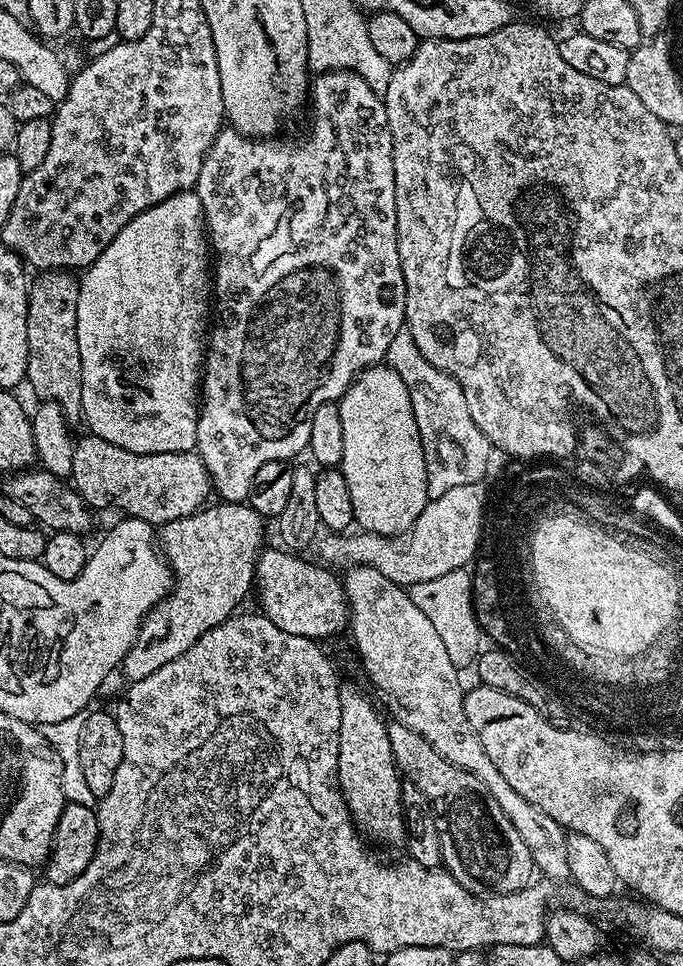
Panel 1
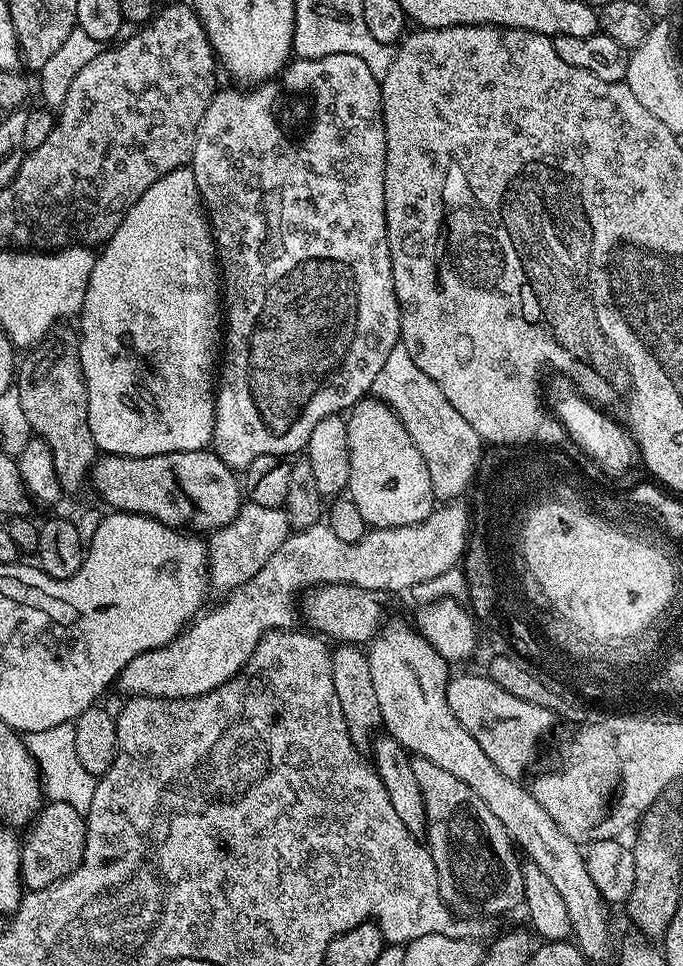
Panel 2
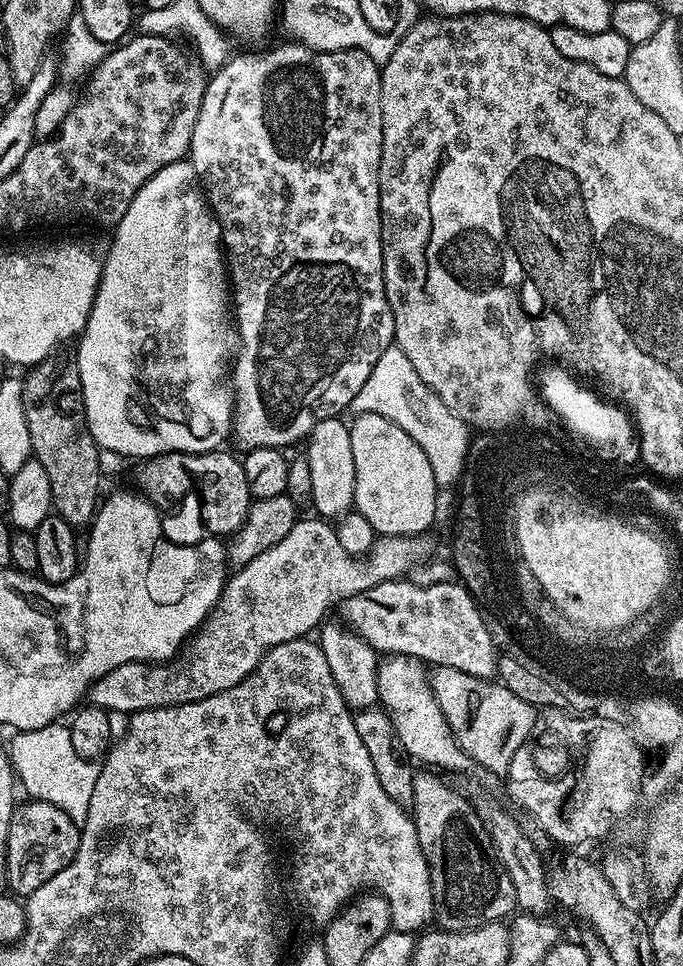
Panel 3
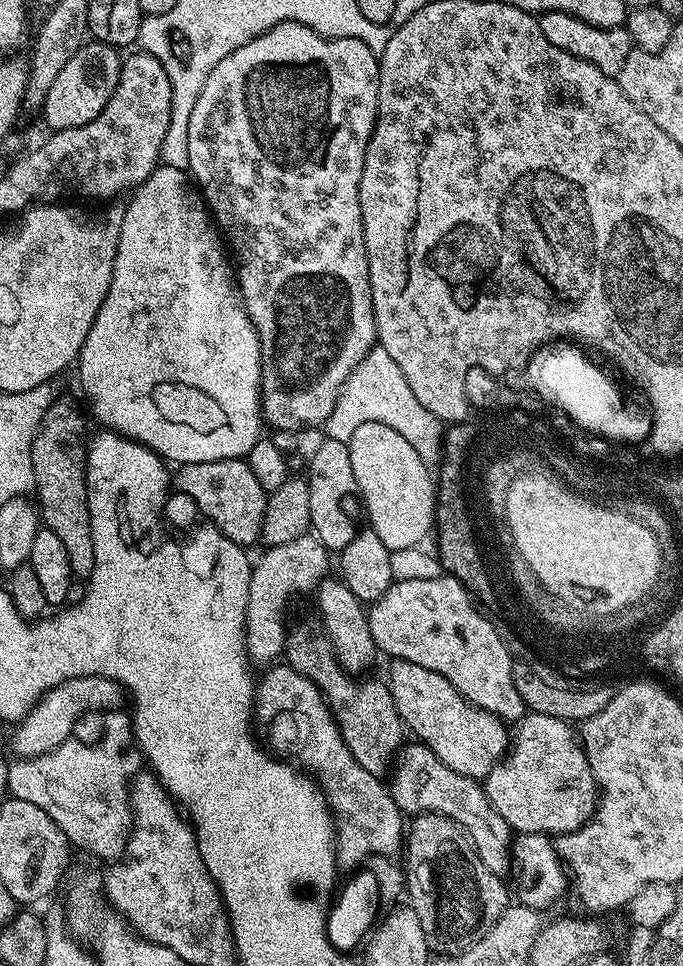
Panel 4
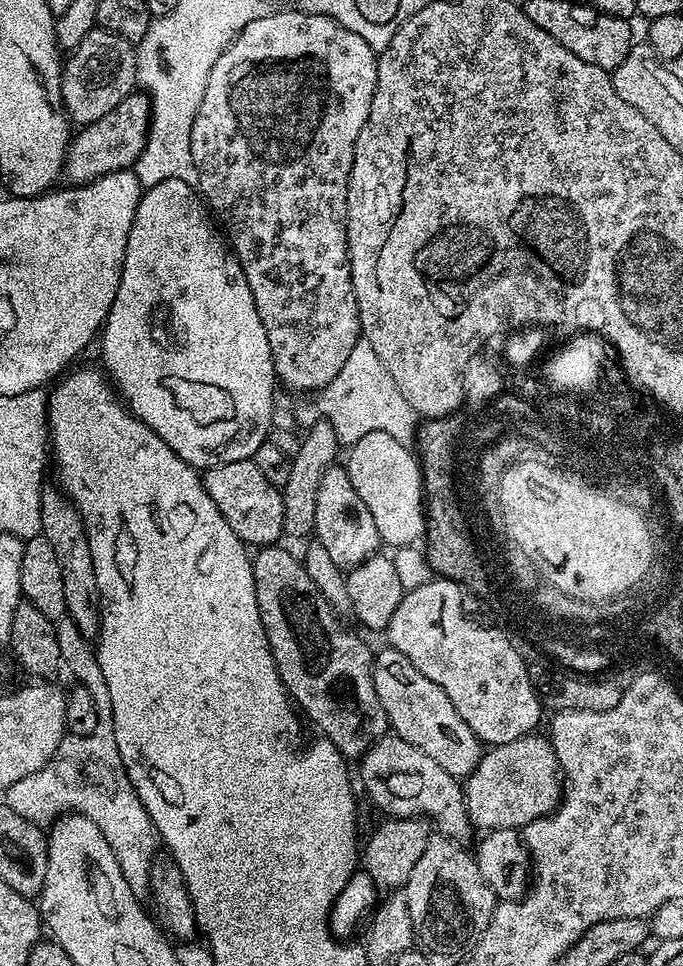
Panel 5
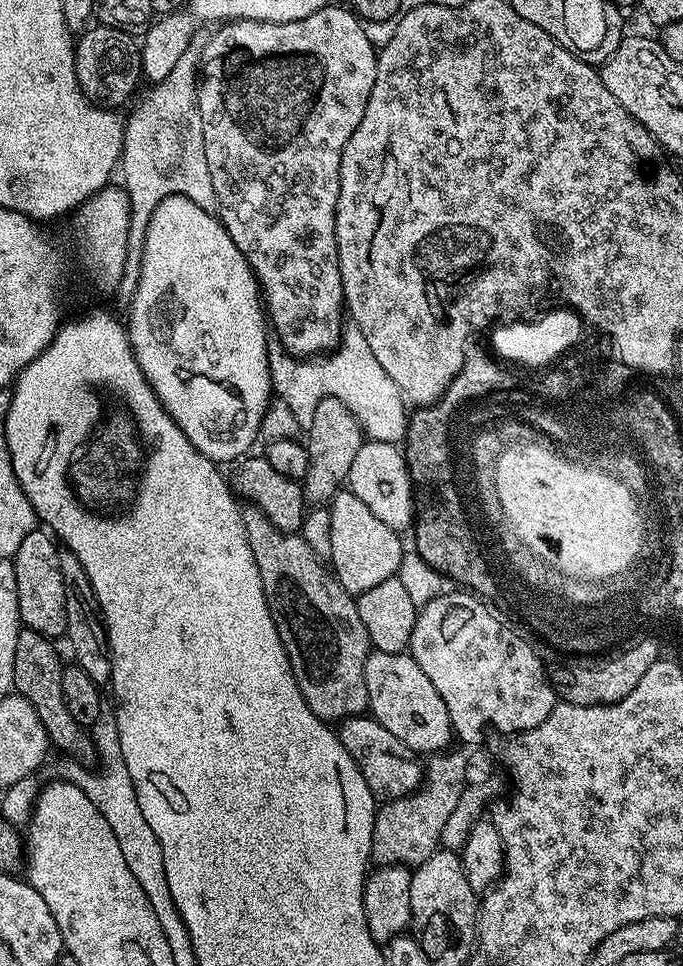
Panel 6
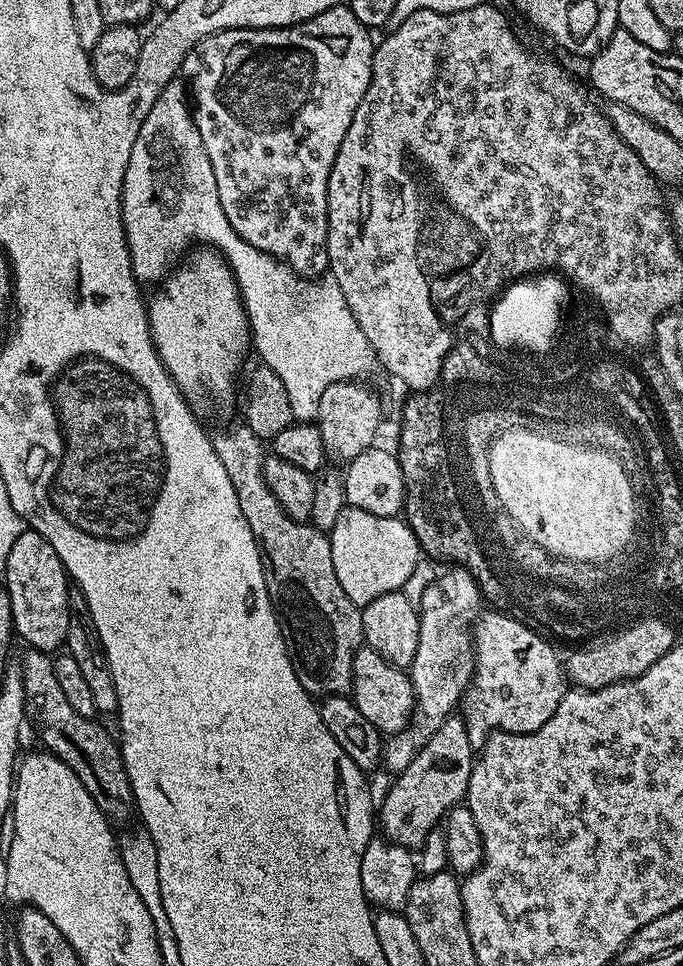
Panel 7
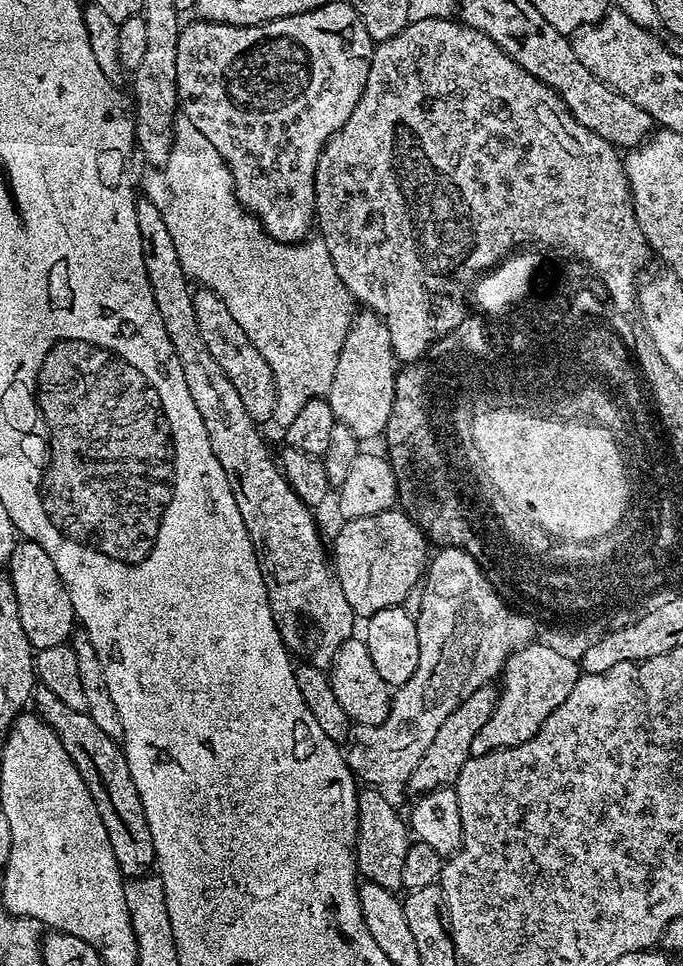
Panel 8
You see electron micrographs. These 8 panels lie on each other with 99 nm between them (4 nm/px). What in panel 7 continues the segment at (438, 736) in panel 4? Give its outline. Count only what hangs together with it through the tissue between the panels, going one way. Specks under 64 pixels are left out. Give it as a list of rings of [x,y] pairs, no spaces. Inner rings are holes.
[[[361,646],[354,654],[352,666],[352,690],[350,699],[358,714],[370,722],[382,734],[400,732],[407,728],[414,711],[412,677],[405,669],[396,668],[382,654],[367,646]]]

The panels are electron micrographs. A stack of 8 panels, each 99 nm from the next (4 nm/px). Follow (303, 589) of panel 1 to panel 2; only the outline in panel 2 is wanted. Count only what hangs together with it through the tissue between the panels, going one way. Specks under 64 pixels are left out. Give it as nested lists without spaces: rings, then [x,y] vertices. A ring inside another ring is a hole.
[[[322,584],[311,589],[303,597],[302,620],[309,624],[305,625],[313,633],[329,641],[364,646],[379,633],[385,623],[384,600],[385,597],[381,593],[353,584]]]

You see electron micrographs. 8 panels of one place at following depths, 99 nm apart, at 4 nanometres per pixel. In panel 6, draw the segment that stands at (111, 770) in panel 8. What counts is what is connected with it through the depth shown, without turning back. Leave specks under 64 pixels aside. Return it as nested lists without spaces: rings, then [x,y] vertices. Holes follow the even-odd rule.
[[[21,627],[18,634],[18,646],[14,646],[14,678],[12,687],[34,710],[38,710],[38,718],[46,730],[48,739],[53,749],[61,748],[69,752],[71,759],[76,762],[88,762],[93,759],[94,745],[92,737],[86,731],[85,725],[74,722],[70,718],[70,710],[66,710],[62,698],[62,674],[64,673],[65,661],[60,661],[56,648],[51,639],[34,630]]]

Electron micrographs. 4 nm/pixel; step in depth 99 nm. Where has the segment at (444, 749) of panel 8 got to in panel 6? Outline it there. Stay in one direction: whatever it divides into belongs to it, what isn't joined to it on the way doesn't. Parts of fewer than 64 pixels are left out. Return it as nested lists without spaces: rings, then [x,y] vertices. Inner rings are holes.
[[[445,750],[427,757],[423,765],[424,779],[419,788],[408,795],[381,803],[376,809],[372,835],[372,860],[377,865],[407,864],[418,866],[426,862],[441,847],[442,830],[458,806],[465,788],[470,783],[468,760],[460,752]]]

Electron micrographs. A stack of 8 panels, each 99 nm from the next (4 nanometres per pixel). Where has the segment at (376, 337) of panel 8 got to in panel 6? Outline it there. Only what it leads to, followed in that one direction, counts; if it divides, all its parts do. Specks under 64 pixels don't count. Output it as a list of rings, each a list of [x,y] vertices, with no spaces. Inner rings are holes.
[[[327,396],[322,398],[322,402],[318,402],[306,436],[310,462],[302,481],[304,498],[309,505],[324,506],[345,487],[350,466],[354,466],[354,458],[366,437],[360,430],[360,421],[354,418],[348,405],[333,396]]]

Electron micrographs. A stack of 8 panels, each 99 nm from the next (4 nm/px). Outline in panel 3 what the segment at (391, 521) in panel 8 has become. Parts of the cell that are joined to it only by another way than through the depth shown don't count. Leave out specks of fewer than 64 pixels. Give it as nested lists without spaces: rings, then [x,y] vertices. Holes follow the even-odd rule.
[[[331,416],[314,426],[306,438],[306,455],[311,473],[311,507],[316,507],[315,515],[329,522],[339,521],[353,511],[354,494],[354,450],[350,446],[350,427],[343,424],[340,416]]]

